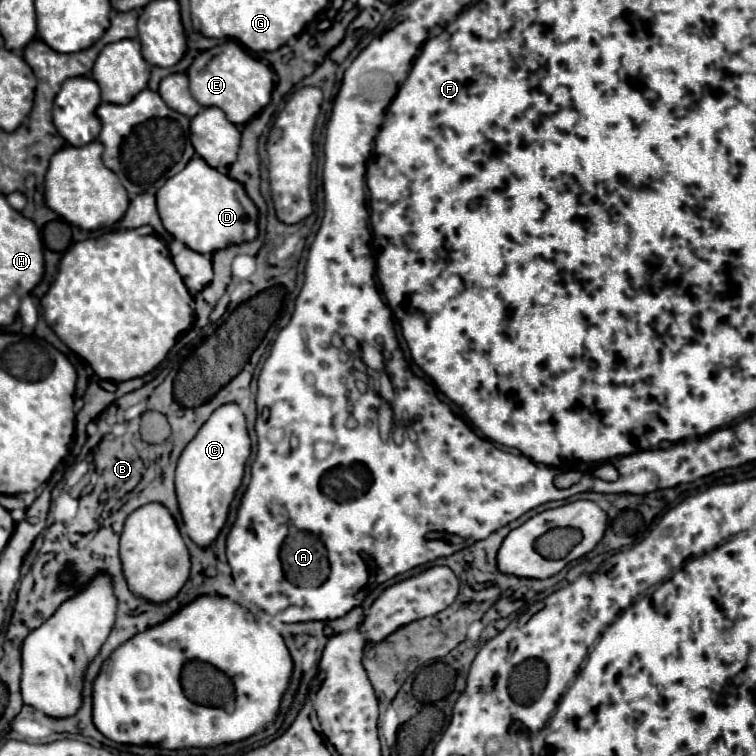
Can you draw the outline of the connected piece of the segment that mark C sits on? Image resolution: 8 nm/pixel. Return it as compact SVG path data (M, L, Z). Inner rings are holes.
M225 403L225 407L213 411L213 415L203 423L201 431L197 431L181 453L175 473L177 501L185 529L197 545L211 545L225 525L229 505L243 479L249 453L251 439L245 427L245 415L237 403Z

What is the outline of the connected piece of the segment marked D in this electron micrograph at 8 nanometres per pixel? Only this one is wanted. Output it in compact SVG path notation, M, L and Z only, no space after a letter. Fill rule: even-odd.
M193 157L183 171L169 177L156 192L156 205L163 227L189 249L213 253L225 243L243 243L257 237L257 207L245 195L241 183L221 175L201 157Z

